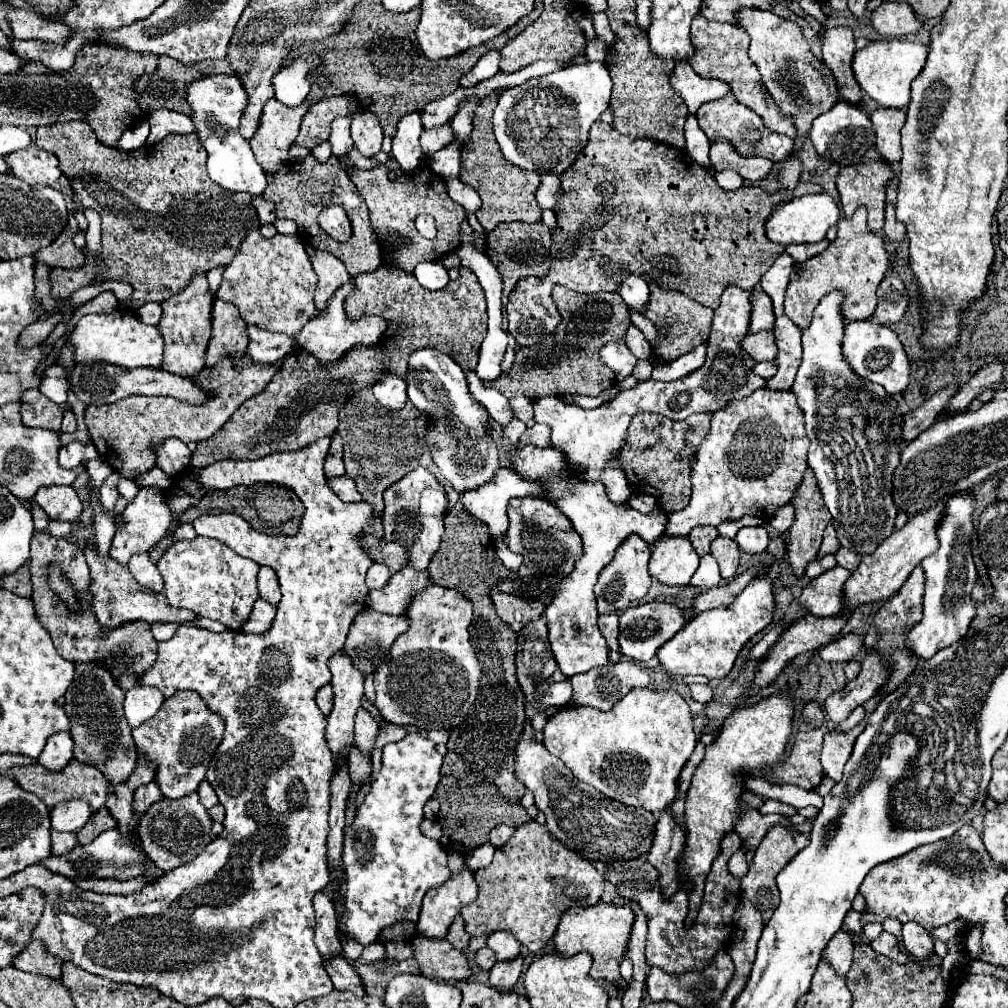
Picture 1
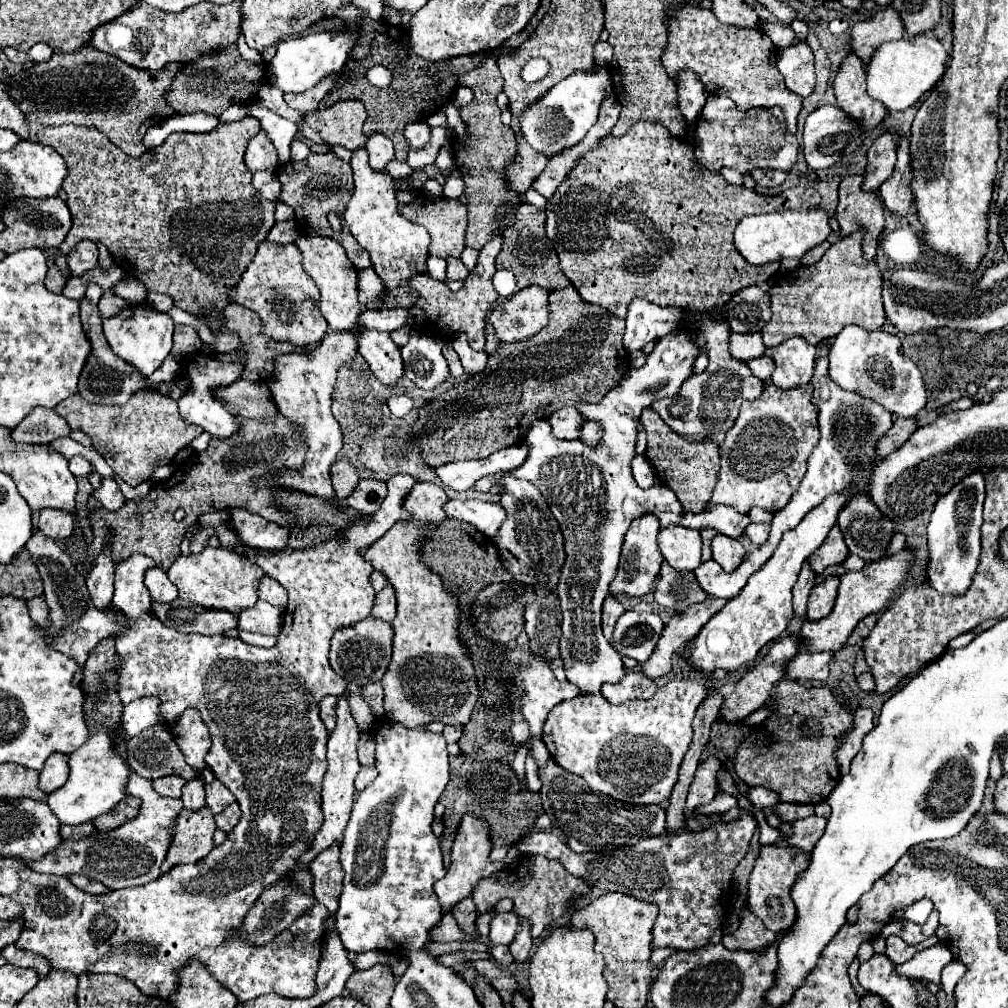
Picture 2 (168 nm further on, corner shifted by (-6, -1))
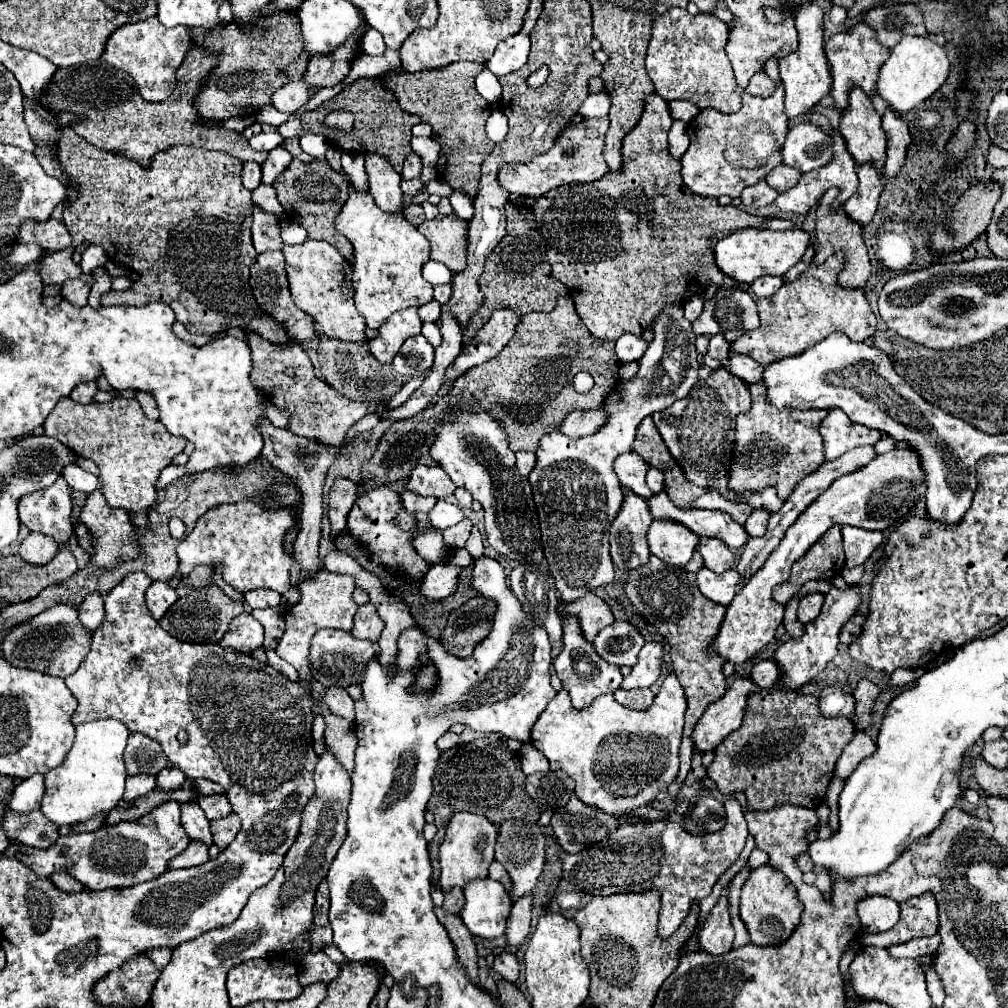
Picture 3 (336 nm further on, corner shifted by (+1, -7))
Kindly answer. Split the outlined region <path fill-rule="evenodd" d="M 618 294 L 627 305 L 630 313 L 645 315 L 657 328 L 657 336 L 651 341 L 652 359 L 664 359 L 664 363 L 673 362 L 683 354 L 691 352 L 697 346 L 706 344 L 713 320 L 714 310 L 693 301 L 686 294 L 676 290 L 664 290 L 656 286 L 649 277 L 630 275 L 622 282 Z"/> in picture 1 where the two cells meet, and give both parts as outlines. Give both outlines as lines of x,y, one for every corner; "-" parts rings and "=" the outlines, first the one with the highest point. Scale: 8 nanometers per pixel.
630,275
622,282
618,294
630,313
644,315
645,309
648,309
650,288
644,277
=
644,277
644,280
650,288
650,302
644,315
650,323
656,326
658,332
656,338
650,343
653,349
652,359
664,359
664,363
673,362
697,346
706,344
714,310
702,306
686,294
678,293
676,290
661,289
650,281
649,277

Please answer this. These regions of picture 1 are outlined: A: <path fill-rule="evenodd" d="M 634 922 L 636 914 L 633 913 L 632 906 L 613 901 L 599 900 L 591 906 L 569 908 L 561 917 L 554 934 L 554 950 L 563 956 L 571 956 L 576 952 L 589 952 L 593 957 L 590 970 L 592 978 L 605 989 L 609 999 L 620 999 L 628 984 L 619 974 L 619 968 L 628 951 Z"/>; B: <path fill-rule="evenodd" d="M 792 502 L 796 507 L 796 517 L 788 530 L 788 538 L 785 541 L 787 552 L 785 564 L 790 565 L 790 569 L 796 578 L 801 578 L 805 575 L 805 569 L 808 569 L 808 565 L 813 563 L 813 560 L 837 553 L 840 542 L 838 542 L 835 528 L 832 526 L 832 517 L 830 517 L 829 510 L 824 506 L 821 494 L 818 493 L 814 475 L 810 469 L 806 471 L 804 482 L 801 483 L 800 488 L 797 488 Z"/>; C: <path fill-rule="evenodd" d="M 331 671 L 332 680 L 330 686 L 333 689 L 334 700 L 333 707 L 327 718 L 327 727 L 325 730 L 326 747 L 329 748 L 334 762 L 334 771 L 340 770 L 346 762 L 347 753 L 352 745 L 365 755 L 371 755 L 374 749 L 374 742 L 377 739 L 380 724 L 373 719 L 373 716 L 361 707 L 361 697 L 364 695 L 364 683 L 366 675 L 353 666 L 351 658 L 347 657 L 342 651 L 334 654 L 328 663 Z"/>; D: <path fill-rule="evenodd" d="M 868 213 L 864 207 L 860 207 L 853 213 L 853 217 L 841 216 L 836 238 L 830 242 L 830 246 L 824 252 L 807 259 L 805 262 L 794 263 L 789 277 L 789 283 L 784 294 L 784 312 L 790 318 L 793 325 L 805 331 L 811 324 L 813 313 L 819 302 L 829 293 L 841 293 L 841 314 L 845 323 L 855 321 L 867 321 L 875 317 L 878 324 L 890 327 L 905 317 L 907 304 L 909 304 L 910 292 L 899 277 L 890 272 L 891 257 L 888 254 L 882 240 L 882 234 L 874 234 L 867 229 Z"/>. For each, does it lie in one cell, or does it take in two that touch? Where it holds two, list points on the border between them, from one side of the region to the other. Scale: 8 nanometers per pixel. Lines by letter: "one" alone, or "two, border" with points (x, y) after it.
A: one
B: two, border (831, 523), (823, 530), (817, 552), (818, 556)
C: two, border (360, 706), (354, 713), (353, 718), (354, 744)
D: two, border (889, 273), (877, 286), (875, 292), (877, 302), (873, 312), (874, 316)

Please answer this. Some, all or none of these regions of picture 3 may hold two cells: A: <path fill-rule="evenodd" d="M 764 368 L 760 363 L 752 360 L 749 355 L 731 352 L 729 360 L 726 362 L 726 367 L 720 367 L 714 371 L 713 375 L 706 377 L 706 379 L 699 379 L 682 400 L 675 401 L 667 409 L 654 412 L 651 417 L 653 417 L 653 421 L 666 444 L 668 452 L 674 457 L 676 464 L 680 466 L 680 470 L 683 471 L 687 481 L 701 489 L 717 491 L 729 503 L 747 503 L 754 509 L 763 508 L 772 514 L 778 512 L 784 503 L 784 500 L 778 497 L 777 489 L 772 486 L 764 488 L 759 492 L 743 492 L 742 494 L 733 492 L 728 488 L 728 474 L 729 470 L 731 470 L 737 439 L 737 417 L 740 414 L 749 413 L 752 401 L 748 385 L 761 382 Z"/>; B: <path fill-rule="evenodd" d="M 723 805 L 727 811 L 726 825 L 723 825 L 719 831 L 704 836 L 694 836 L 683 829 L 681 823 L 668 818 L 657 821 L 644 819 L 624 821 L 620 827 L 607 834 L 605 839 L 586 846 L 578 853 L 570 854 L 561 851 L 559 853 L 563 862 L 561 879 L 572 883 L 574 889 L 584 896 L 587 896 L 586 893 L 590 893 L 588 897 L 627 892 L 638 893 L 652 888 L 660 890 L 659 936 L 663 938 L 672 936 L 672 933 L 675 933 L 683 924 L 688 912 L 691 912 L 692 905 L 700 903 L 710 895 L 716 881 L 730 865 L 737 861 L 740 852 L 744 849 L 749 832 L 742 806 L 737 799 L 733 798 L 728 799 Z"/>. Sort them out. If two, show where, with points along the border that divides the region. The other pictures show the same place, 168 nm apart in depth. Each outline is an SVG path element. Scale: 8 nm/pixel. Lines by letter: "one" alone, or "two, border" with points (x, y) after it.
A: two, border (726, 367), (737, 376), (747, 385)
B: one

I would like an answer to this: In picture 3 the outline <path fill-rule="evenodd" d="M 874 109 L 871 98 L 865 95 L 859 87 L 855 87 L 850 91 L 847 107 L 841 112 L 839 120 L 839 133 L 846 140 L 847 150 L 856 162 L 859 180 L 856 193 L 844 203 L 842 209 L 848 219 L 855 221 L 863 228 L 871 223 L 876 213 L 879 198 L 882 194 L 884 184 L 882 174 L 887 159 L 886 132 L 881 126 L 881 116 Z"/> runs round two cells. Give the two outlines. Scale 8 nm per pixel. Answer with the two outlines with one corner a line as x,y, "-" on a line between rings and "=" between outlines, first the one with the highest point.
859,87
852,89
847,107
841,112
839,133
846,140
847,150
854,158
857,166
869,163
878,172
878,175
882,175
887,159
887,138
886,132
881,126
881,116
874,109
870,97
865,95
=
869,163
857,166
859,180
856,193
844,203
843,211
848,219
855,221
863,228
871,223
877,210
884,184
882,175
878,175

